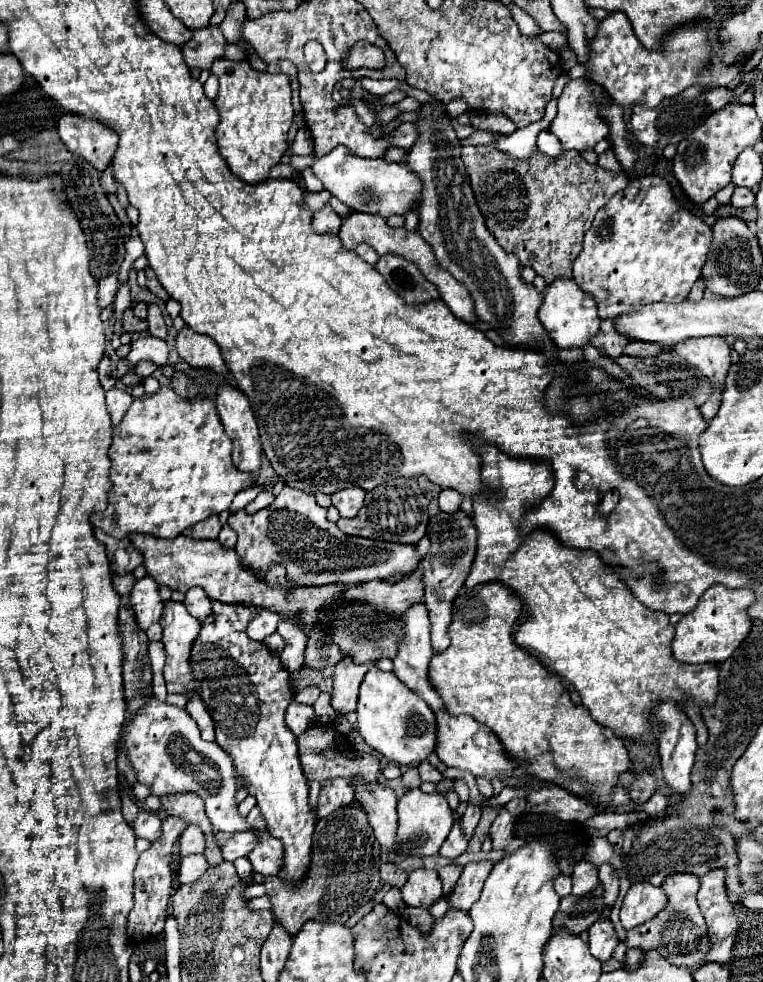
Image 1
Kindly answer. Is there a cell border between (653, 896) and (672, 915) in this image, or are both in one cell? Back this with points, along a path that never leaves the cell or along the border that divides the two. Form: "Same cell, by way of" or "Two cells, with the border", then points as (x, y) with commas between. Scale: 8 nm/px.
Two cells, with the border (626, 931), (646, 924), (665, 909), (665, 906), (668, 904), (668, 894), (662, 889), (662, 886)

